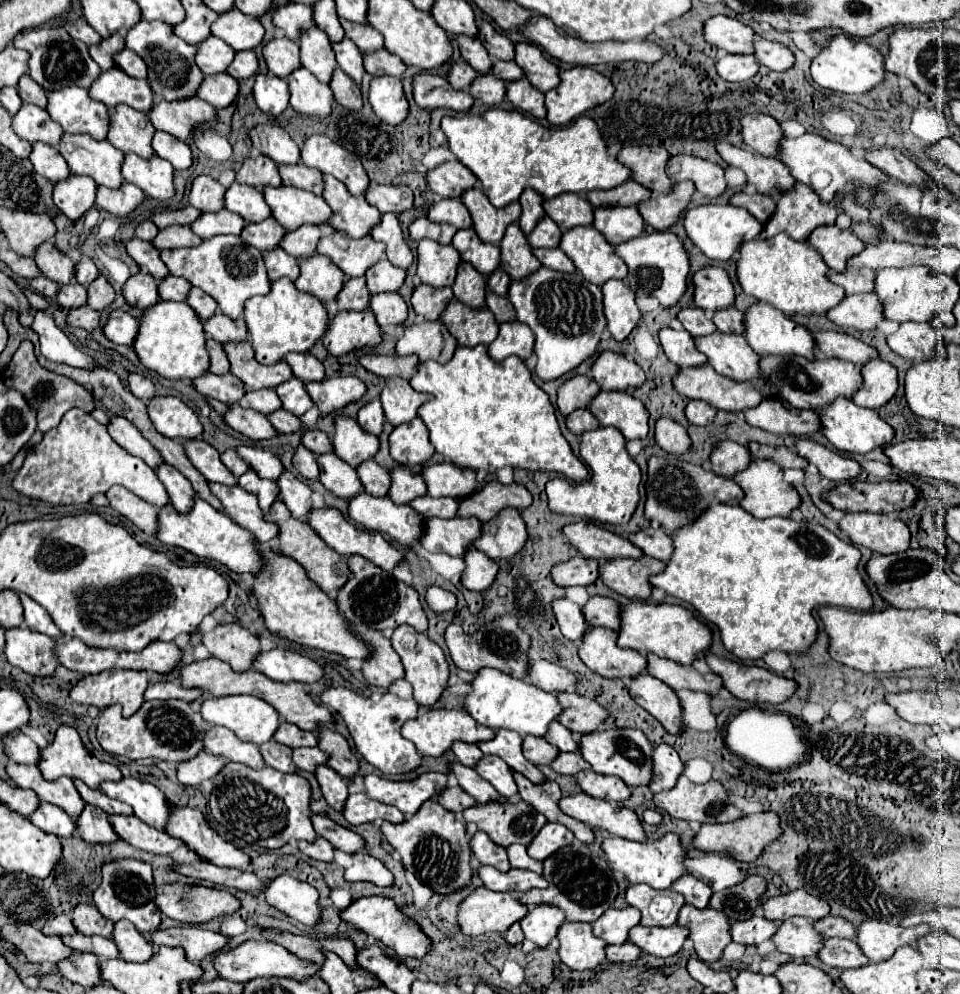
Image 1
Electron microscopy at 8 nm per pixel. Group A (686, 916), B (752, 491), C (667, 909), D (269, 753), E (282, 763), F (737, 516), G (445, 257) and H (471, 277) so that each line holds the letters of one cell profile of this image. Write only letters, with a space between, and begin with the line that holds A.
A
B
C
D E
F
G
H

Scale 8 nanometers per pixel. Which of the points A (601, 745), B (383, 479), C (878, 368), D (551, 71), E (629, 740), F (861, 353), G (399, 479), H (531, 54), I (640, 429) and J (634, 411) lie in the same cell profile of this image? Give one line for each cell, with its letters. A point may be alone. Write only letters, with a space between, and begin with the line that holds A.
A E
B
C
D H
F
G
I J

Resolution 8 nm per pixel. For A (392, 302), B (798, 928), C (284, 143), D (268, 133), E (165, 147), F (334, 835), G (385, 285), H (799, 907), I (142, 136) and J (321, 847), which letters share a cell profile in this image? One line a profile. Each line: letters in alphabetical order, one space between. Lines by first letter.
A
B
C D
E
F
G
H
I
J

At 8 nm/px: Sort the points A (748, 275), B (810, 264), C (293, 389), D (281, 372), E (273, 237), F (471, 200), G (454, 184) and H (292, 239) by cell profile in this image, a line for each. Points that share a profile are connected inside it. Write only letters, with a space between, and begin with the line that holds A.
A B
C
D
E
F
G
H

